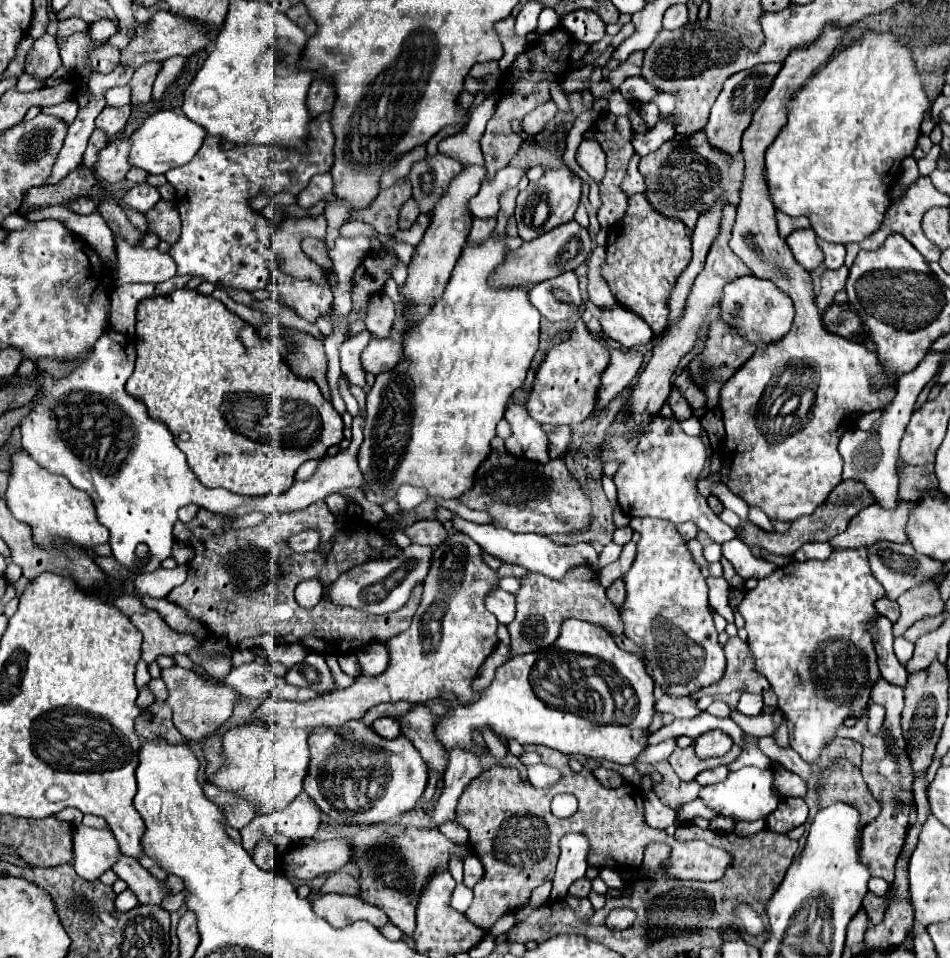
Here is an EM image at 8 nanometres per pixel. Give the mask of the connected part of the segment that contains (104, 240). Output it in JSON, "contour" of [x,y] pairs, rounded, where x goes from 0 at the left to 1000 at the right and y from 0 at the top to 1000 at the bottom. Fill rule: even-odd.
{"contour":[[[54,215],[43,219],[37,219],[31,222],[27,228],[33,231],[41,231],[46,229],[58,229],[66,232],[68,236],[73,236],[79,244],[83,244],[104,267],[106,271],[119,280],[121,278],[121,251],[119,251],[119,242],[115,240],[115,236],[111,234],[111,228],[104,225],[104,221],[100,219],[98,223],[85,224],[63,215]]]}

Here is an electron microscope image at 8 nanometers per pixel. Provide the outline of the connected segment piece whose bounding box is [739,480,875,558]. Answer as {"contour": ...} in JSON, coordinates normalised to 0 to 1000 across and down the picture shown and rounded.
{"contour":[[[889,501],[889,503],[885,503],[883,507],[879,507],[879,514],[875,514],[875,518],[871,520],[871,524],[866,524],[866,528],[862,528],[862,532],[858,532],[854,539],[843,539],[841,543],[837,543],[828,555],[824,555],[824,557],[820,557],[820,555],[807,557],[807,555],[799,553],[795,547],[786,545],[786,547],[782,547],[778,562],[780,562],[784,568],[788,568],[788,570],[805,572],[805,574],[812,576],[812,578],[833,582],[835,576],[837,576],[841,570],[845,570],[845,568],[849,568],[849,566],[871,566],[871,564],[875,564],[877,559],[881,559],[883,555],[887,555],[887,553],[892,551],[894,543],[896,543],[904,532],[908,532],[911,528],[915,528],[915,526],[919,526],[919,524],[921,524],[919,518],[913,514],[913,509],[908,509],[908,505],[904,505],[904,503],[900,503],[900,501]]]}

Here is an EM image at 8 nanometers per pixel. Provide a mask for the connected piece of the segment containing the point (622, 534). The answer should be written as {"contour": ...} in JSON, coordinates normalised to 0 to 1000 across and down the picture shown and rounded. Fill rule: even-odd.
{"contour":[[[656,549],[656,551],[647,551],[645,555],[645,566],[656,570],[660,566],[664,566],[664,559],[666,559],[666,551],[664,549]]]}

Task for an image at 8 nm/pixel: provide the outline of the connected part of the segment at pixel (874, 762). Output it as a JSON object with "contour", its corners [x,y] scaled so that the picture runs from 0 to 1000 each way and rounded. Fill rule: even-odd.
{"contour":[[[925,708],[921,716],[917,718],[917,733],[929,735],[934,739],[934,747],[932,747],[925,768],[917,768],[913,764],[911,749],[906,749],[898,760],[883,760],[881,768],[892,768],[908,777],[906,806],[908,806],[908,812],[919,833],[927,839],[927,850],[917,860],[913,860],[913,864],[908,866],[908,881],[906,881],[904,898],[906,902],[915,906],[917,914],[938,921],[940,910],[942,910],[942,900],[951,885],[951,873],[955,868],[955,852],[959,848],[959,831],[961,831],[961,825],[959,825],[961,810],[959,810],[959,800],[957,800],[959,795],[955,793],[955,781],[948,768],[948,756],[946,756],[948,741],[951,741],[951,718],[934,712],[932,708]]]}

